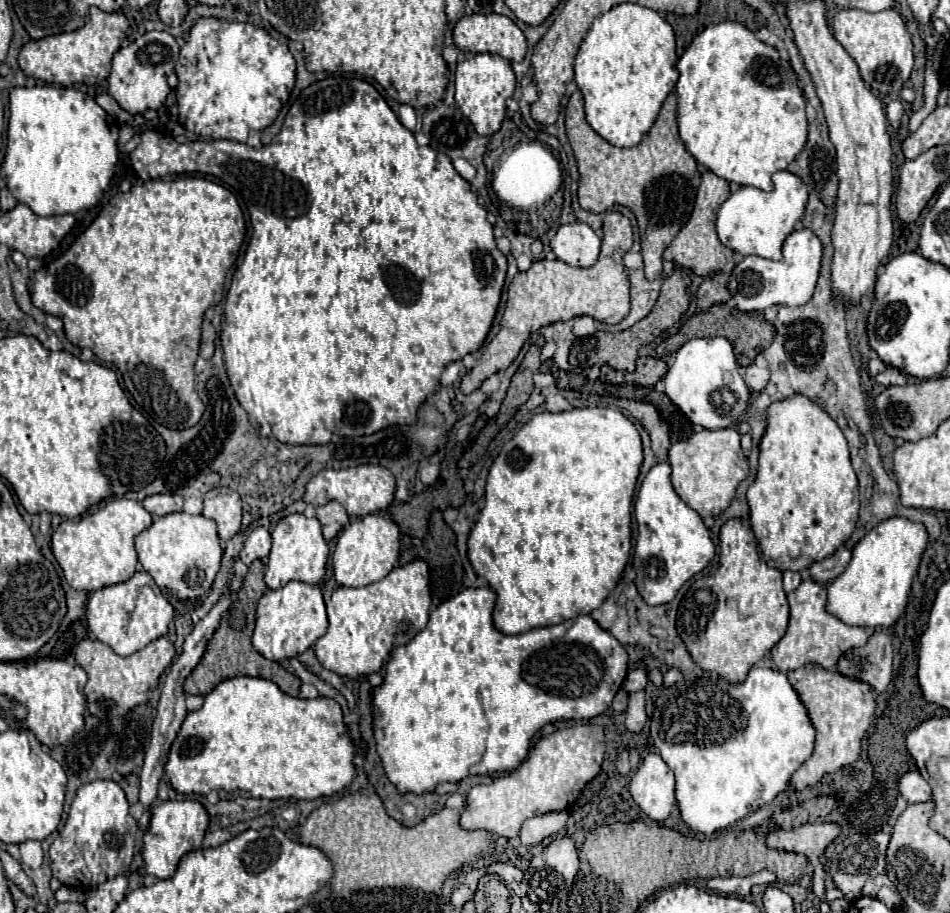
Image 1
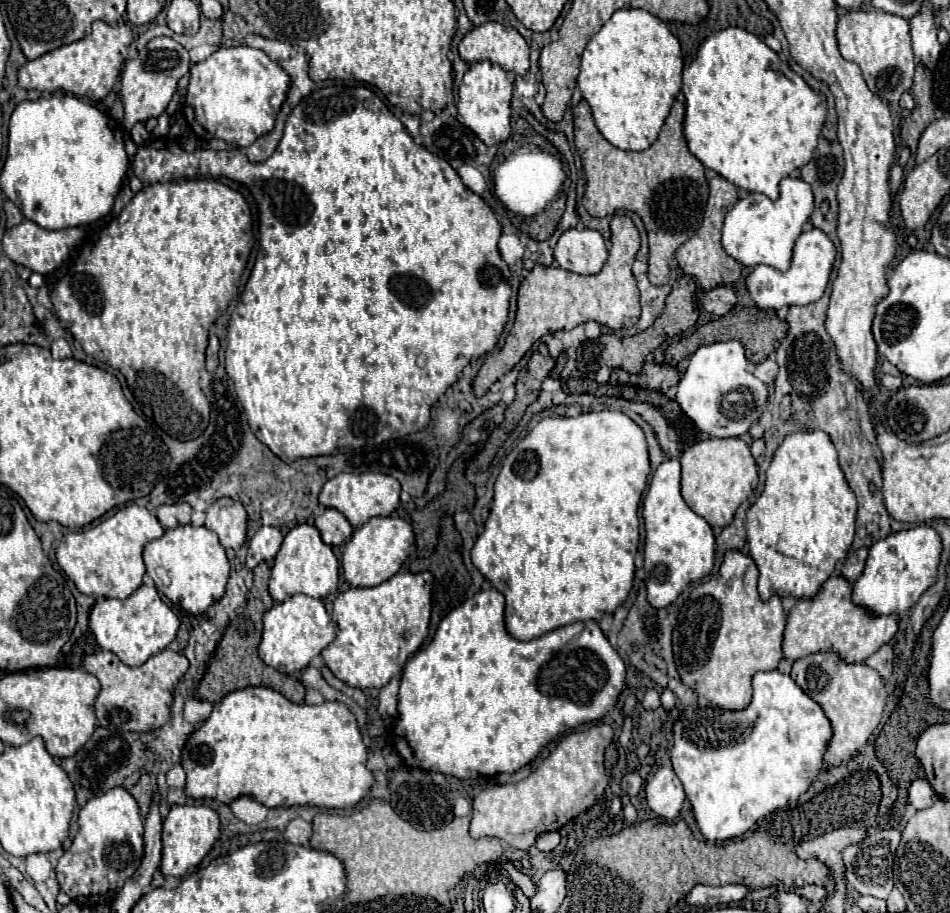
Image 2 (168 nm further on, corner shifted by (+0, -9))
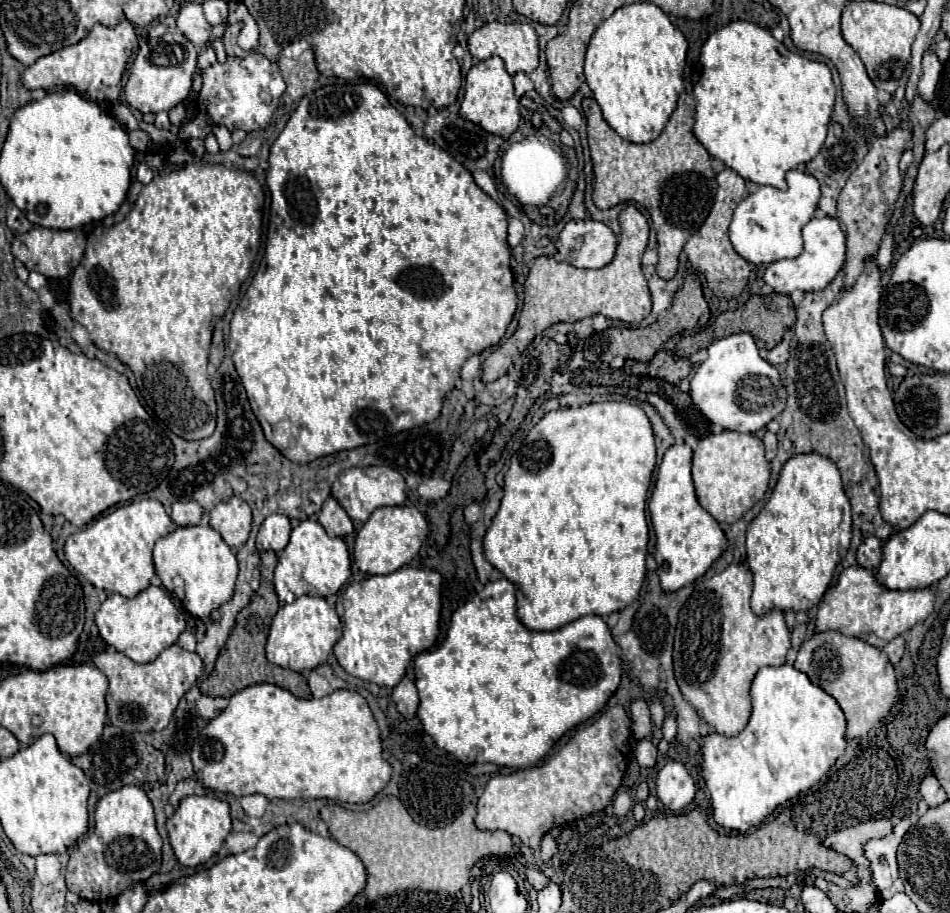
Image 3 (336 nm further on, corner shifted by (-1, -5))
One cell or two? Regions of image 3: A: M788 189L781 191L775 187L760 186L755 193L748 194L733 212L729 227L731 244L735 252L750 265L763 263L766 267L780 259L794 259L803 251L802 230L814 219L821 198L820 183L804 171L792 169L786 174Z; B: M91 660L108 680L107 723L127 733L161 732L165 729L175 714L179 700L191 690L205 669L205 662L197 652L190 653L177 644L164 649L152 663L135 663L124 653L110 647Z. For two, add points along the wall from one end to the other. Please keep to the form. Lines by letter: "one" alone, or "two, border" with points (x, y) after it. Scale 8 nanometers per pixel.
A: one
B: one

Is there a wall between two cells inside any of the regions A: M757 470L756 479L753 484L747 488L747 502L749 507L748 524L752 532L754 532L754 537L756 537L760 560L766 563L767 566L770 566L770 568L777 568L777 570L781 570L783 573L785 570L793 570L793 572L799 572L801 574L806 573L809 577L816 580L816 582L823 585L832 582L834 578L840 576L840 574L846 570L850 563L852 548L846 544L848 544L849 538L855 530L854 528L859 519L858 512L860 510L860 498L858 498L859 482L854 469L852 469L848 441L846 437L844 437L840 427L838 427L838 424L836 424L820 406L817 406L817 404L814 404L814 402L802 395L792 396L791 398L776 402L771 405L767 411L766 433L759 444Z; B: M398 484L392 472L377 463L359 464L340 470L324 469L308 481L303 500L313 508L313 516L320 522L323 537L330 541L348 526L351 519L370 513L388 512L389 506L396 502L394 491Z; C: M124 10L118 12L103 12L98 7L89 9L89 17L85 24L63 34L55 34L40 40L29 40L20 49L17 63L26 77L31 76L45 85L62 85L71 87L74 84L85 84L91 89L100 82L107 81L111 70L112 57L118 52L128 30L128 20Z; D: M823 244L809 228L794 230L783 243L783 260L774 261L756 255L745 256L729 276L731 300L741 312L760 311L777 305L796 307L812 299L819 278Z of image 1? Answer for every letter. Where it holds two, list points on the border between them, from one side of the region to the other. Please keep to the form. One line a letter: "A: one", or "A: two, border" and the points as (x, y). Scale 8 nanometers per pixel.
A: two, border (845, 545), (843, 544), (833, 553), (819, 561), (815, 561), (806, 572)
B: two, border (313, 508), (334, 500), (344, 508), (350, 519)
C: one
D: one

